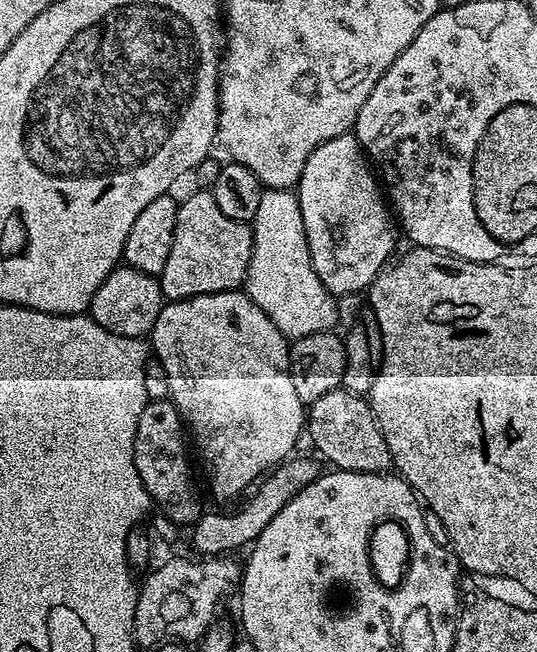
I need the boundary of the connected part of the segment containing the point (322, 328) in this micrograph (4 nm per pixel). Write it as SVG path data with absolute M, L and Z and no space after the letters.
M265 188L258 210L250 222L252 230L252 253L250 266L242 285L242 291L278 326L278 330L289 341L302 338L306 334L318 334L335 329L337 297L326 290L326 286L318 278L312 265L310 246L306 242L306 226L302 222L300 198L295 191L283 188Z

